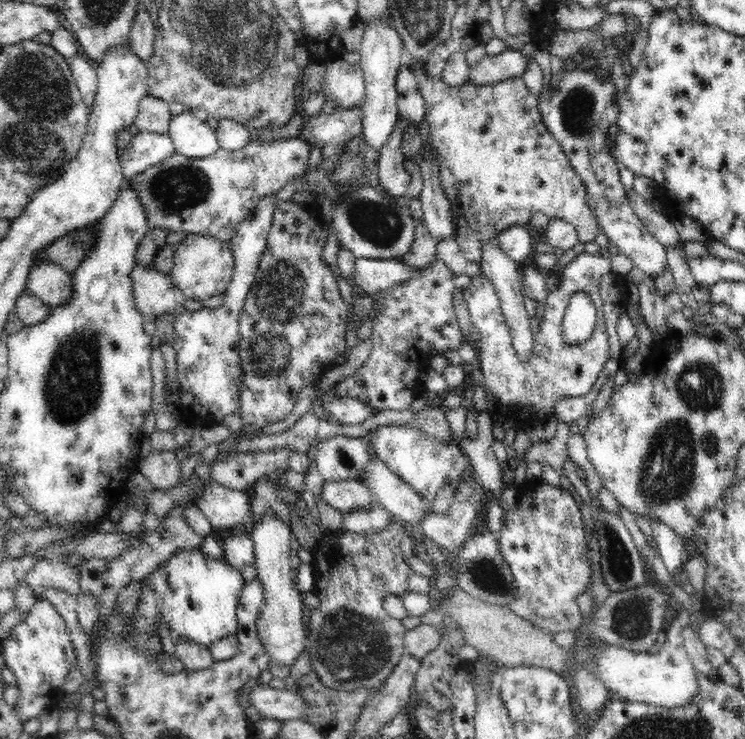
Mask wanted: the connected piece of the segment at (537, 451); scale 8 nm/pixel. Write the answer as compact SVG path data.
M558 422L555 436L547 443L538 442L533 444L523 455L522 462L526 466L530 462L546 462L561 472L563 480L566 481L563 466L564 462L569 459L566 440L570 438L571 434L570 424Z

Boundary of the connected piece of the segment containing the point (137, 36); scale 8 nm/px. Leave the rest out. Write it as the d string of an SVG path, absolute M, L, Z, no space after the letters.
M142 2L136 6L136 16L130 30L130 42L132 54L139 56L144 64L152 58L152 48L155 42L155 25L150 19L149 11L146 11Z

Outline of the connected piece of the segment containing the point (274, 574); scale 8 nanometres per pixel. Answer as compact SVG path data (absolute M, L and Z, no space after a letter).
M271 512L264 514L262 519L253 526L251 537L252 541L254 541L256 579L260 580L260 584L264 585L264 604L260 606L260 616L258 616L258 622L256 622L258 623L260 641L264 644L271 662L290 667L306 649L307 644L307 631L304 630L307 618L307 613L305 612L306 606L302 599L300 599L300 593L298 593L293 585L292 574L290 574L290 560L288 559L292 529L282 518Z

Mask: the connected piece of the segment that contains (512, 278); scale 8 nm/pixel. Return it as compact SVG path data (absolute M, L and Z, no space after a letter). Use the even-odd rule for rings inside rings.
M497 237L488 240L484 244L484 248L482 248L481 274L492 281L496 294L500 297L501 308L504 317L507 319L508 327L510 327L510 333L512 333L512 345L514 345L520 361L527 364L527 360L531 357L534 335L530 329L531 317L526 312L524 305L523 276L520 267L500 249Z

